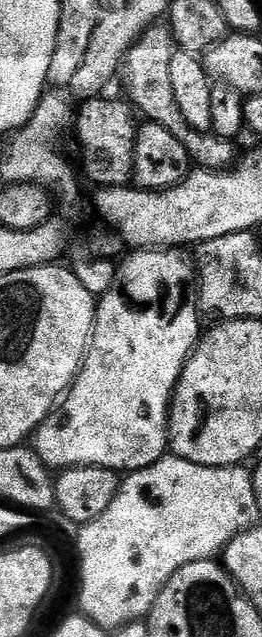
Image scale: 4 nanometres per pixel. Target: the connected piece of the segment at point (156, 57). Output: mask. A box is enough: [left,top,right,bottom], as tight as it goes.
[124,25,239,173]

